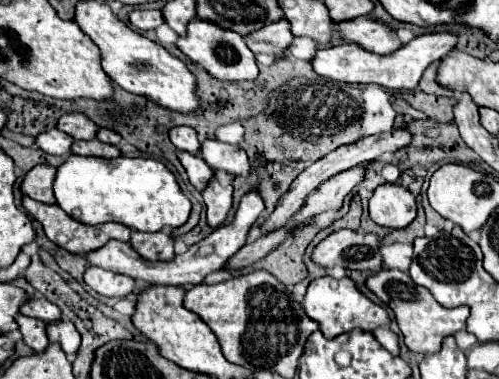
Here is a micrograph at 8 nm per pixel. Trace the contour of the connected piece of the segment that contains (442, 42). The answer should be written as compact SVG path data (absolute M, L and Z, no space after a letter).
M431 33L431 35L421 35L415 37L411 43L401 47L395 53L389 55L377 55L371 51L361 49L355 43L343 43L337 47L329 49L319 49L315 59L311 61L313 69L317 75L333 79L333 81L343 81L343 83L375 83L381 87L387 87L391 91L411 91L417 87L423 71L431 65L443 59L457 43L457 37L453 33Z

